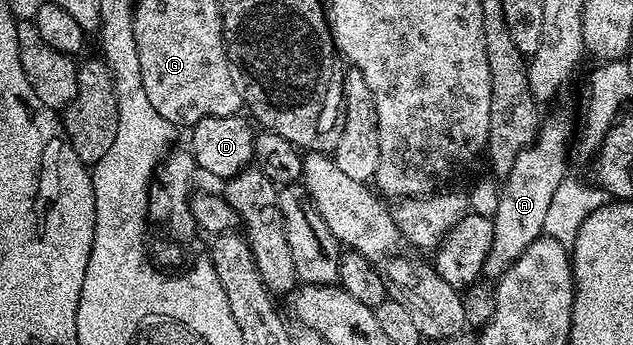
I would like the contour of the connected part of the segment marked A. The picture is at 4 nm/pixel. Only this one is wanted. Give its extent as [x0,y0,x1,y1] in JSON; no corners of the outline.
[482,117,575,281]

